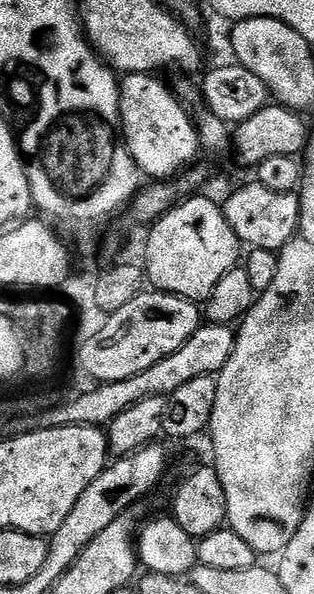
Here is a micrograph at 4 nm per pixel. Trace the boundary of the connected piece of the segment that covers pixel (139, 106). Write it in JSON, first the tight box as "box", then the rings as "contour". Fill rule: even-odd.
{"box":[119,73,201,183],"contour":[[[128,73],[119,81],[119,124],[123,144],[140,174],[163,183],[175,179],[171,177],[194,164],[195,156],[200,156],[201,150],[194,116],[175,96],[172,86],[162,85],[159,79],[150,73]]]}

